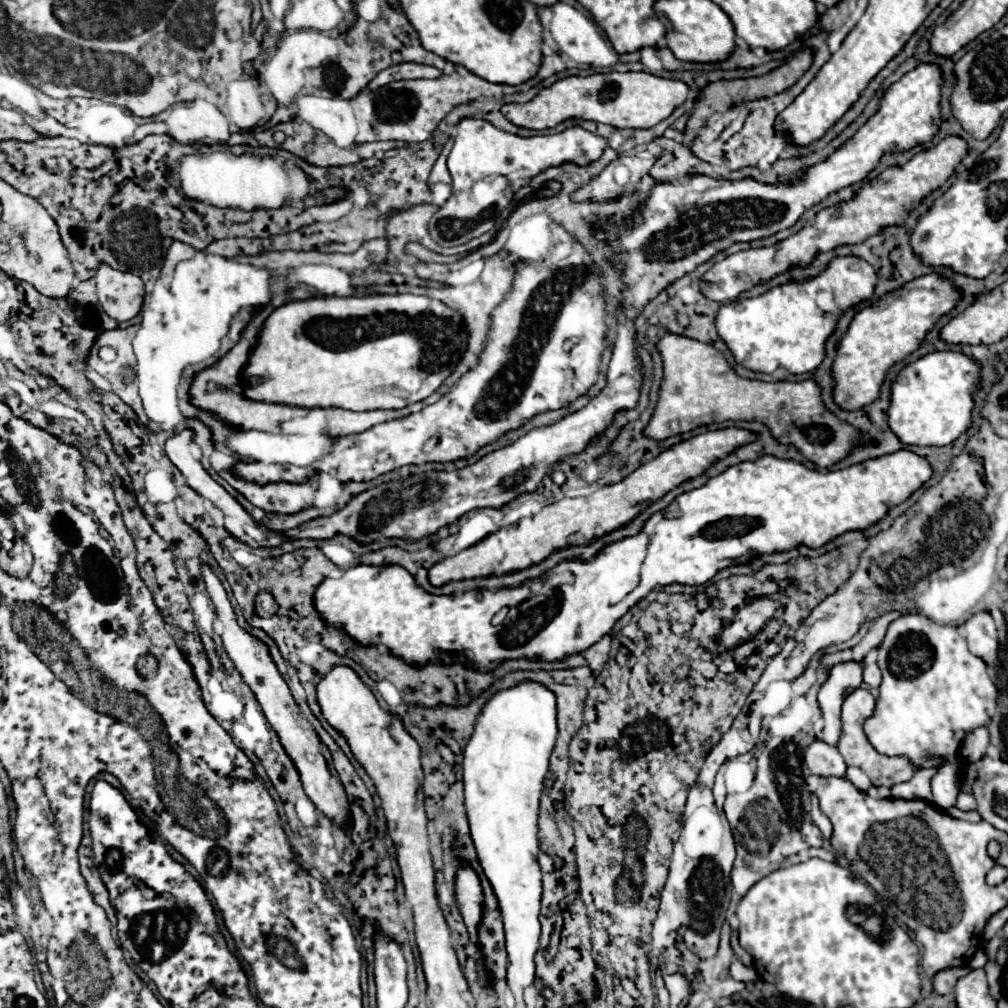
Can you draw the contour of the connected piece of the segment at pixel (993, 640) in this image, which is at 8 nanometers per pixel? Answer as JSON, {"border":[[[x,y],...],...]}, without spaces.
{"border":[[[988,612],[974,614],[962,628],[964,638],[972,654],[982,658],[986,664],[996,664],[998,658],[998,632]]]}

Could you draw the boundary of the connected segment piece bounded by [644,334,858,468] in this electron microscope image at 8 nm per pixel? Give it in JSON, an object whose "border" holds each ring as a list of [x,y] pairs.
{"border":[[[666,334],[658,342],[658,352],[664,360],[664,380],[654,416],[644,430],[644,434],[654,440],[678,436],[712,422],[760,420],[766,422],[778,442],[794,444],[810,462],[822,468],[844,460],[846,452],[854,448],[854,440],[858,440],[854,426],[836,418],[824,406],[822,386],[814,380],[774,384],[746,380],[734,372],[714,344],[676,334]]]}

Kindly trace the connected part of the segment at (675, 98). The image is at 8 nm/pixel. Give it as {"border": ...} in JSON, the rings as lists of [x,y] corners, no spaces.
{"border":[[[606,72],[592,74],[586,78],[570,76],[558,80],[550,88],[540,90],[536,98],[526,104],[504,104],[502,114],[520,128],[546,130],[554,128],[564,120],[592,120],[614,128],[636,128],[646,130],[668,118],[688,94],[688,86],[678,80],[658,78],[648,72]]]}

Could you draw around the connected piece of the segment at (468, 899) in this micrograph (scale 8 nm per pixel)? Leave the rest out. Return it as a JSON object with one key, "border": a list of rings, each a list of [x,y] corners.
{"border":[[[460,864],[456,872],[456,898],[470,938],[476,940],[476,926],[482,918],[482,888],[476,872],[468,864]]]}

